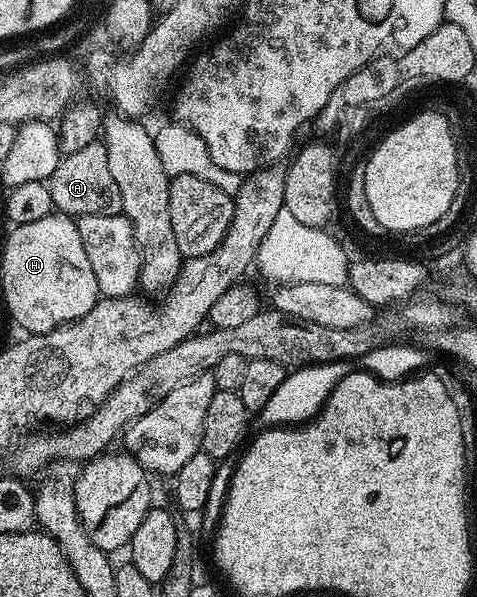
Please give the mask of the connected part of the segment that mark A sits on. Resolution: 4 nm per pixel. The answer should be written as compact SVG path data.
M101 140L88 143L88 147L80 151L65 154L59 160L56 171L52 171L48 184L55 210L67 217L77 219L84 215L112 215L121 210L120 191L116 187L116 179L112 179L112 171L108 171L106 146Z

